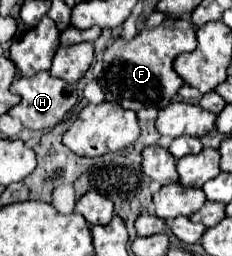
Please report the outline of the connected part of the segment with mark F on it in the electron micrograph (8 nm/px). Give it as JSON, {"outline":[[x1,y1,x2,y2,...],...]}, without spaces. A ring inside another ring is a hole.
{"outline":[[176,19,170,23,172,25,168,27,172,29,166,29,164,25,148,31,144,29,132,41,116,39,104,51,104,91,108,101,116,101,124,109,132,111,140,111,144,107,162,109,172,101,172,97,184,85,172,63,180,53,192,51,198,43,196,33,186,19]]}

